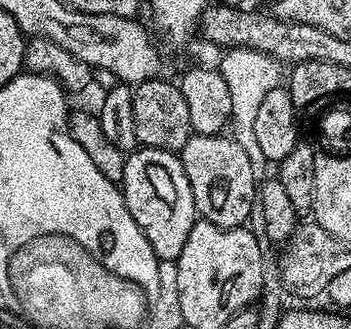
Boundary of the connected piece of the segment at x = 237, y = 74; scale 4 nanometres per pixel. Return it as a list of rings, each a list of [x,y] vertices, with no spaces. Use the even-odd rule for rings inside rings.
[[[231,47],[223,54],[225,55],[218,63],[218,69],[226,80],[226,84],[229,85],[230,91],[231,120],[228,130],[235,142],[245,149],[254,178],[261,182],[267,178],[270,166],[265,160],[263,151],[259,149],[259,143],[257,143],[255,116],[259,111],[259,105],[262,104],[263,97],[281,83],[280,70],[282,70],[282,66],[276,59],[254,49]]]

